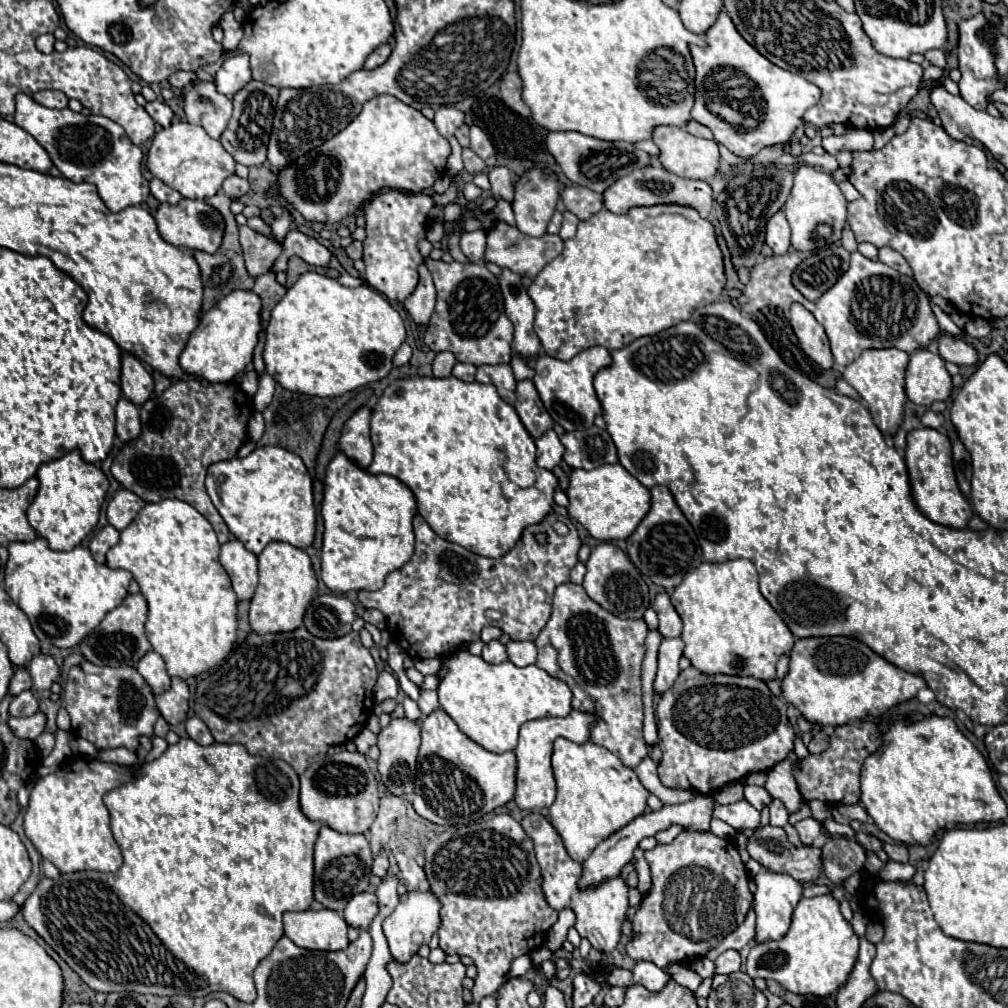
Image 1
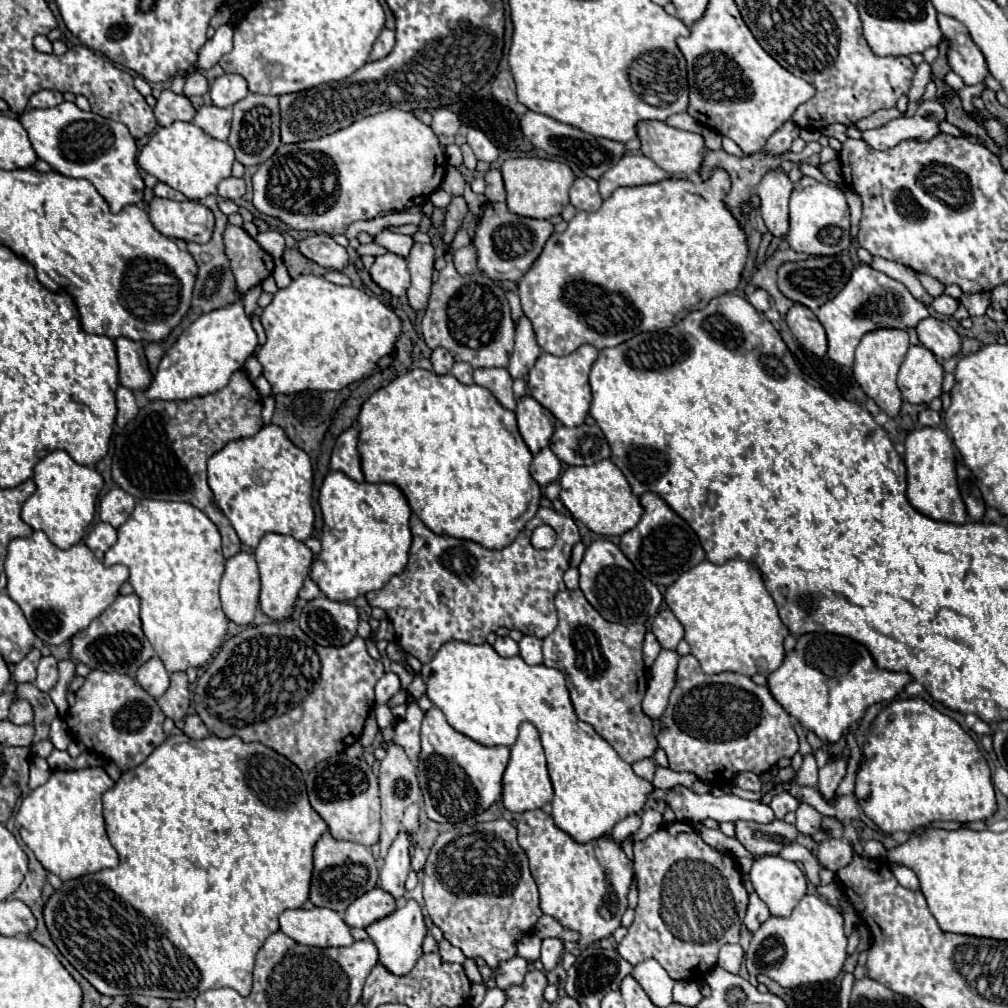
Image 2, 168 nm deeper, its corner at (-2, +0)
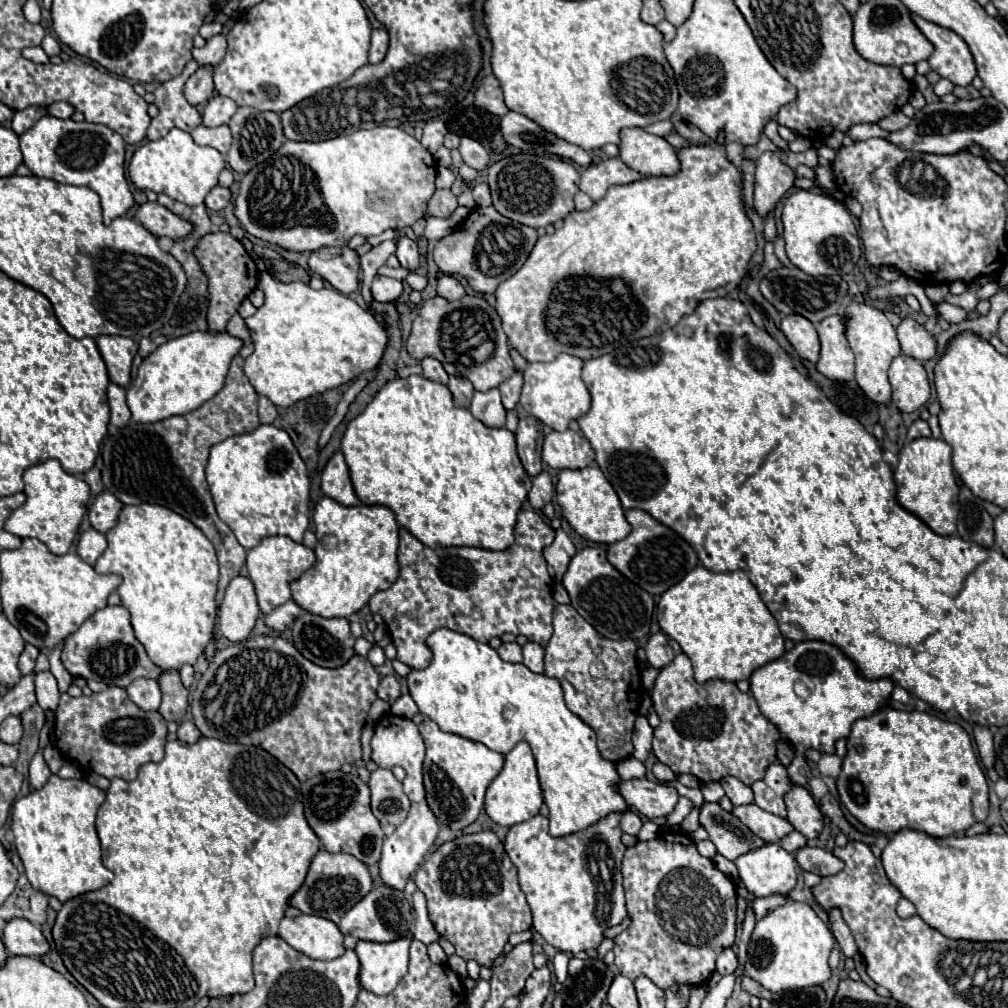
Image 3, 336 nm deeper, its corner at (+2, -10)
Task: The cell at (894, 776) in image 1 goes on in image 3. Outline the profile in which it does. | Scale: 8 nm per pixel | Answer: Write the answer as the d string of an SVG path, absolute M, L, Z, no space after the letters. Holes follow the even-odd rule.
M881 708L869 718L853 724L847 740L847 756L837 778L837 790L845 808L867 828L895 834L903 828L921 830L935 838L965 832L975 822L985 822L989 808L989 790L983 770L979 768L967 732L953 722L943 722L919 710L891 710Z

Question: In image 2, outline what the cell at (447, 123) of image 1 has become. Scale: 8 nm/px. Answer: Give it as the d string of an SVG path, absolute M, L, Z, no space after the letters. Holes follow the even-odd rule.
M439 108L439 110L433 112L431 128L433 128L437 140L439 140L443 146L447 146L447 144L451 144L451 142L455 140L455 134L457 134L459 126L461 126L461 122L459 122L457 114L453 114L451 110Z

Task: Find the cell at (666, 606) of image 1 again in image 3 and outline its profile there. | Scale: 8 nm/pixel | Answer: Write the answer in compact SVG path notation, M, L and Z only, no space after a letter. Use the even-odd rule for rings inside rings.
M663 632L649 636L649 640L645 644L645 654L647 654L649 666L653 666L653 668L663 668L675 658L673 648L669 646L669 640Z

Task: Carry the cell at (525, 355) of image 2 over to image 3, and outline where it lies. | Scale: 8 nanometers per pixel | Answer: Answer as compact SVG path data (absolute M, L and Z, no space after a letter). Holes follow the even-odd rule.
M519 370L499 386L501 396L503 396L503 406L505 406L507 410L517 406L517 402L519 402L519 394L521 394L521 388L523 388L523 372L519 372Z

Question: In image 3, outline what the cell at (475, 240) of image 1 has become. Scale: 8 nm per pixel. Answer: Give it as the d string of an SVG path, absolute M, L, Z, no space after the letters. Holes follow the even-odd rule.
M443 274L437 282L437 294L447 300L459 300L461 296L465 296L465 288L453 274Z

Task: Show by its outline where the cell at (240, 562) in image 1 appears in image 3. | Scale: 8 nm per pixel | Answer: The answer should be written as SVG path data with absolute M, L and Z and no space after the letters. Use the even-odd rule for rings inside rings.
M235 576L219 606L219 632L231 642L241 642L251 634L257 616L259 606L253 582L247 576Z

